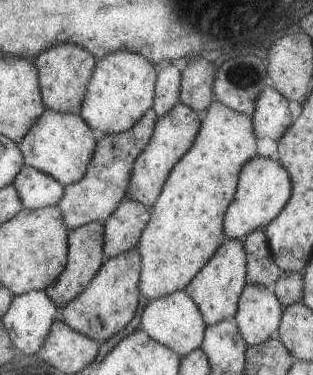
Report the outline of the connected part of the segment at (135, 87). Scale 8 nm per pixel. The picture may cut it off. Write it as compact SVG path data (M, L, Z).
M116 52L106 55L92 69L78 115L92 130L98 130L104 135L127 131L152 106L156 69L140 54Z

